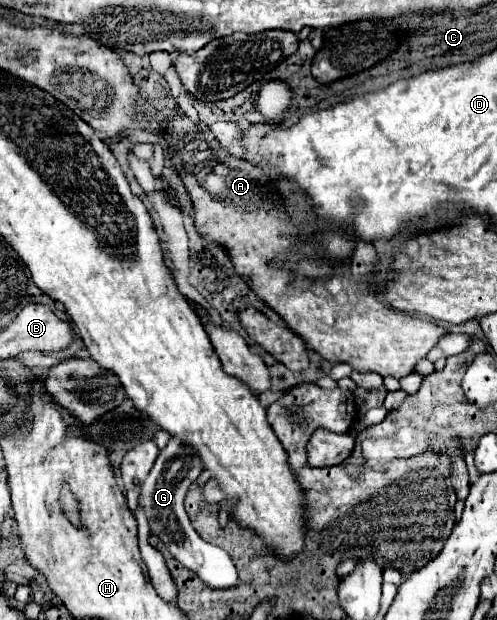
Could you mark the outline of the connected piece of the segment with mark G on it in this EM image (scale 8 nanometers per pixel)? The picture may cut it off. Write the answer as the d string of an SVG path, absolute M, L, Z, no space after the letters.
M172 437L172 441L160 451L148 477L142 481L138 503L148 517L150 533L156 533L162 539L162 543L168 547L168 551L174 555L178 563L190 569L204 585L212 589L230 589L238 583L238 573L230 555L224 549L202 541L202 537L194 531L184 511L184 495L188 487L196 481L200 471L200 459L192 453L192 449L188 451L188 445L182 445Z

